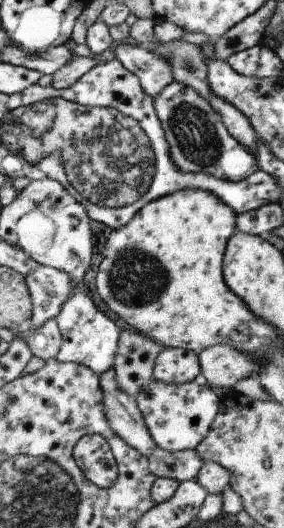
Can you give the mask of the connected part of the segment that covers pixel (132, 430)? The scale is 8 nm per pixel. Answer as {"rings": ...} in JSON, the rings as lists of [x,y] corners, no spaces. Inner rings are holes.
{"rings":[[[115,369],[103,372],[100,377],[104,398],[104,414],[112,428],[136,450],[149,456],[158,448],[136,397],[120,388]]]}

